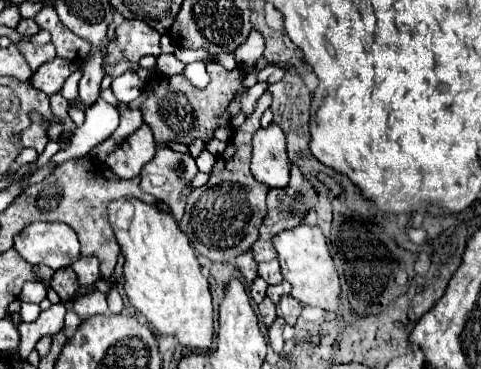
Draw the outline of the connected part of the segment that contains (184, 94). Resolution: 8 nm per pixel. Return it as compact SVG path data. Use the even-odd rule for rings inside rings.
M209 62L209 74L211 74L211 84L205 90L197 90L191 84L185 82L185 76L173 76L167 80L157 80L153 84L151 96L139 106L143 112L145 124L153 130L153 136L157 144L167 144L169 140L181 142L181 144L191 144L195 138L211 140L213 130L217 126L231 126L231 120L235 114L239 114L239 98L243 94L241 82L243 82L243 72L227 72L223 66L217 62Z

